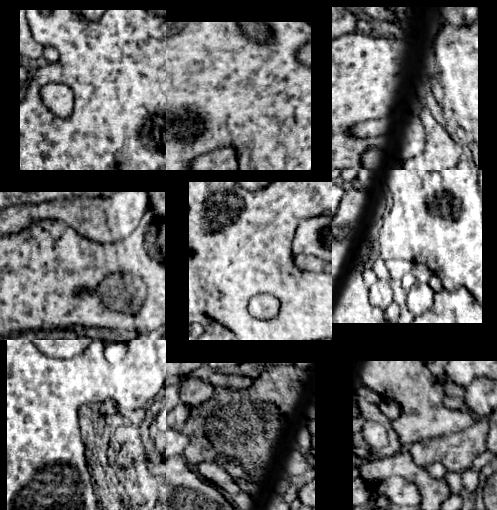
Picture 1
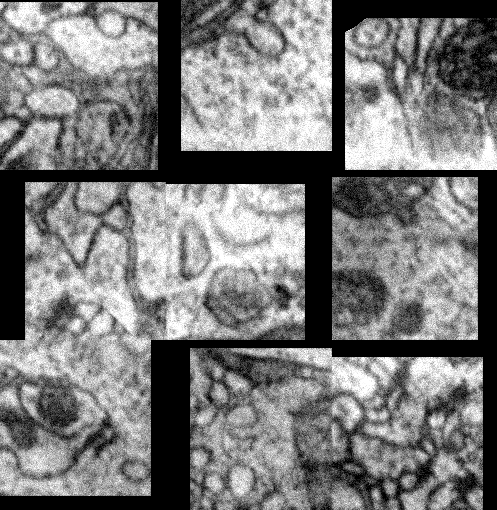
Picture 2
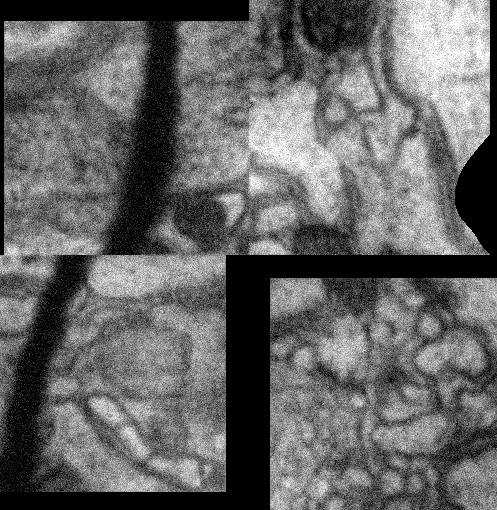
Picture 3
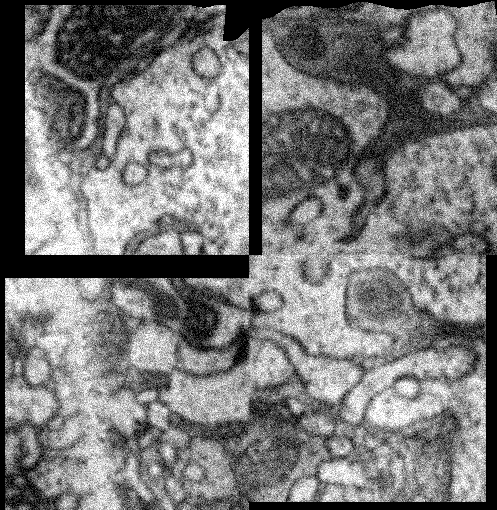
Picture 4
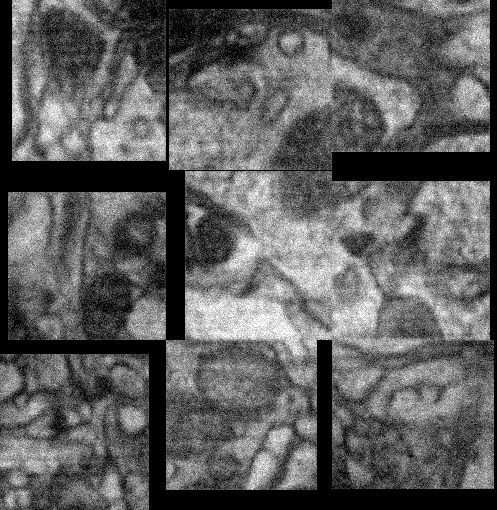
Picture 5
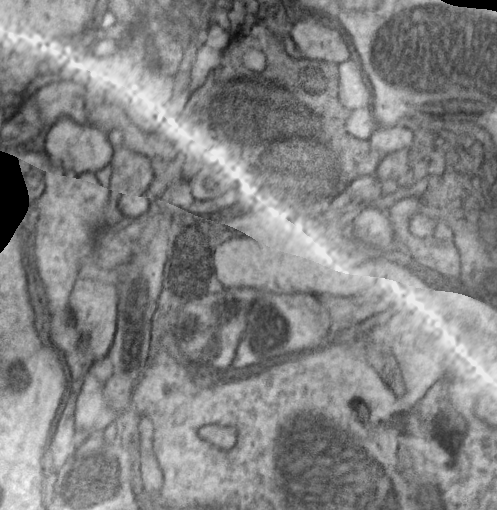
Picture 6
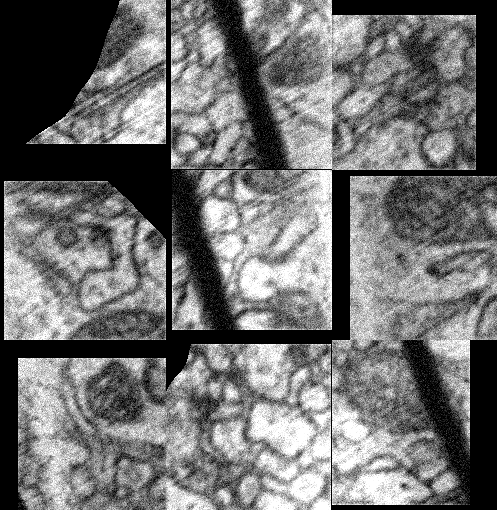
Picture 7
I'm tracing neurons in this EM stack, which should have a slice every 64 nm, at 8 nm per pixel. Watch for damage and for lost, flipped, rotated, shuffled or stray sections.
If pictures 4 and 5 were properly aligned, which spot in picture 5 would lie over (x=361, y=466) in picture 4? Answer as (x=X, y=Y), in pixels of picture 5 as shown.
(x=373, y=460)

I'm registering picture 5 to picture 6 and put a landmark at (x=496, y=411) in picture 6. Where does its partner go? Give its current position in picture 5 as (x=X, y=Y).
(x=447, y=279)

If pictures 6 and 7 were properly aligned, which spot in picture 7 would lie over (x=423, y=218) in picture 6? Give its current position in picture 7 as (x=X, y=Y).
(x=102, y=486)

